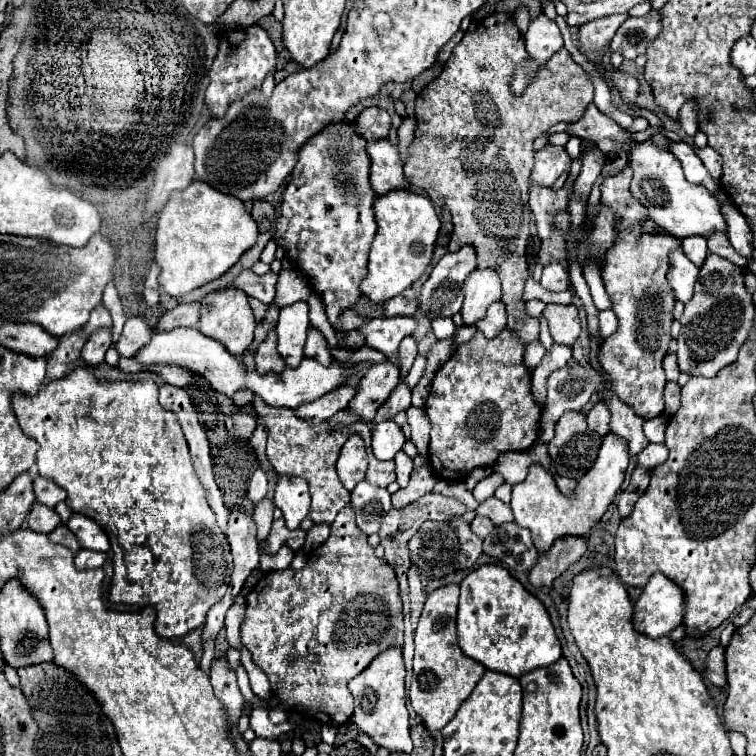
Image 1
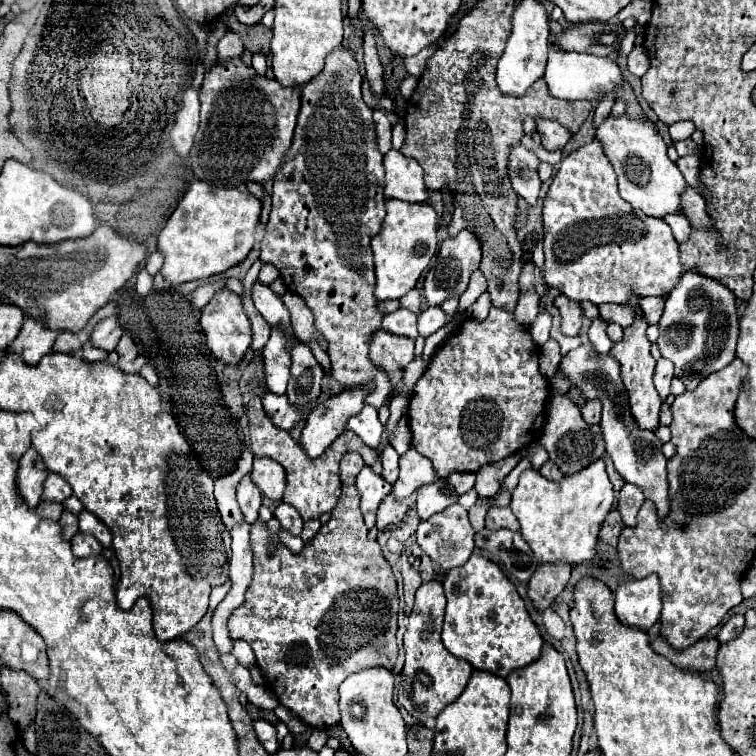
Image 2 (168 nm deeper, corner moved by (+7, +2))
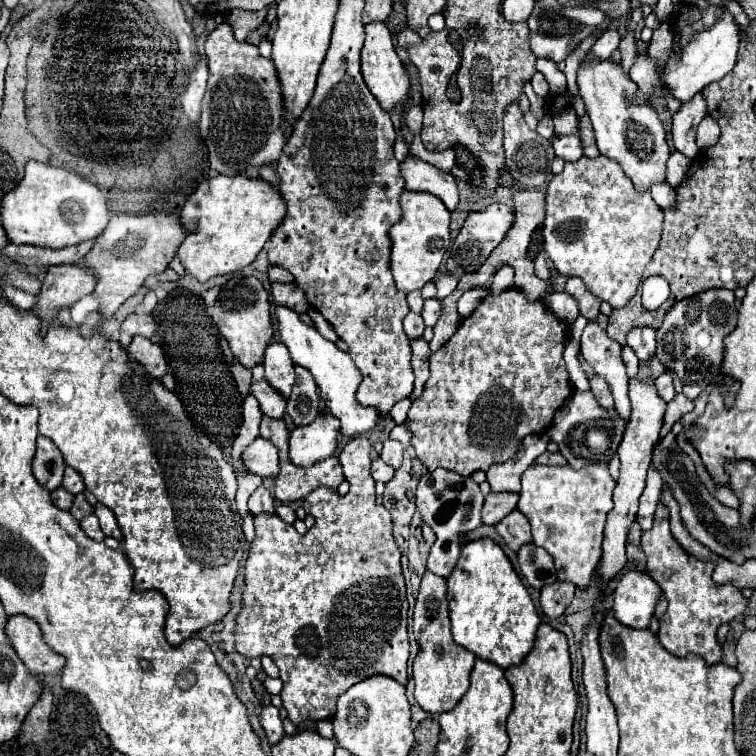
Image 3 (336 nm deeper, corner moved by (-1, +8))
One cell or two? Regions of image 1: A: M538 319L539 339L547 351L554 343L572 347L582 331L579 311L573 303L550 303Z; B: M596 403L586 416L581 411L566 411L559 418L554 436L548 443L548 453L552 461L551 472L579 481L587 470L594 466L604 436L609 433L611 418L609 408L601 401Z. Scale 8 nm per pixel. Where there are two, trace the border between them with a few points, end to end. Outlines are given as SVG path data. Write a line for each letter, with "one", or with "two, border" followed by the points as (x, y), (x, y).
A: two, border (543, 315), (548, 329), (554, 342)
B: two, border (586, 416), (587, 426), (603, 437)

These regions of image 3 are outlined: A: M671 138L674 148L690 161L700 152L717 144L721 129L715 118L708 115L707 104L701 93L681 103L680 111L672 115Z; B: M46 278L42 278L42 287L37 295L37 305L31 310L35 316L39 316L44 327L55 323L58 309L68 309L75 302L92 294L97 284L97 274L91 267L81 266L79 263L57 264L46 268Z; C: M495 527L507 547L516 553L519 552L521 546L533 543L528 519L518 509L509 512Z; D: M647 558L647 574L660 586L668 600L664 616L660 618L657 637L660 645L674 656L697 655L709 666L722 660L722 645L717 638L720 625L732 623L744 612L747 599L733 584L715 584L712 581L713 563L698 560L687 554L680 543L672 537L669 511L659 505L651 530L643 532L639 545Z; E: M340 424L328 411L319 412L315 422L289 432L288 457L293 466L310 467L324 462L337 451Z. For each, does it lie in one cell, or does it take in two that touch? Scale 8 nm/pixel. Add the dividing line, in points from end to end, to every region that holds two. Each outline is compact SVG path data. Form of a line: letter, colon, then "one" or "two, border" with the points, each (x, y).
A: two, border (707, 114), (699, 122), (695, 132), (695, 145), (700, 151)
B: one
C: one
D: one
E: one

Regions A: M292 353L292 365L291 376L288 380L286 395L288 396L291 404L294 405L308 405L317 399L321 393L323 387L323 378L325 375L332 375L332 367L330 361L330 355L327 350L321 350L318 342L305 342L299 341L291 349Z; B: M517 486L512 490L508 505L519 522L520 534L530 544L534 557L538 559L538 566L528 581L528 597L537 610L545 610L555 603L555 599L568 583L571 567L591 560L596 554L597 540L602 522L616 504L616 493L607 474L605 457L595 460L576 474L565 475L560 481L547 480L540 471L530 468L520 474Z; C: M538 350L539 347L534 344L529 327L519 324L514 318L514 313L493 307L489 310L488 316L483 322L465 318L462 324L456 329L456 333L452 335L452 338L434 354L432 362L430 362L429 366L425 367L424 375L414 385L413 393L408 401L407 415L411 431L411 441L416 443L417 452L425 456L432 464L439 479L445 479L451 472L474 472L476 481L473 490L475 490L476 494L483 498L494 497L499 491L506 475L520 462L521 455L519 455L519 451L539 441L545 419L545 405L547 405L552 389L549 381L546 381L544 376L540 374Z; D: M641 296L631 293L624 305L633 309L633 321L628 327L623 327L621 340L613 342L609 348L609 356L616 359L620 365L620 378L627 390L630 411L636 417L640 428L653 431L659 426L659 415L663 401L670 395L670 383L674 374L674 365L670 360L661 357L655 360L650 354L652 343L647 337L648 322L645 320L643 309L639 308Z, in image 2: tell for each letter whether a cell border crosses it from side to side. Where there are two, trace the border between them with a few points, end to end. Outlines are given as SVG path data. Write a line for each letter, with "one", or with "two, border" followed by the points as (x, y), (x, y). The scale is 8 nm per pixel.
A: two, border (308, 344), (311, 353), (325, 374)
B: two, border (539, 563), (564, 560), (572, 565)
C: two, border (518, 453), (511, 453), (502, 459), (486, 463), (474, 472)
D: two, border (657, 361), (654, 365), (652, 382), (663, 400)

